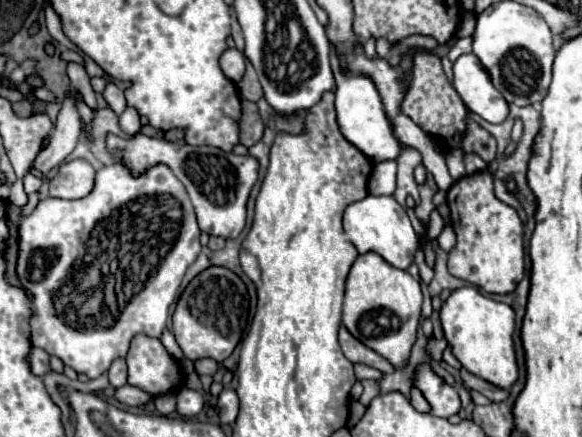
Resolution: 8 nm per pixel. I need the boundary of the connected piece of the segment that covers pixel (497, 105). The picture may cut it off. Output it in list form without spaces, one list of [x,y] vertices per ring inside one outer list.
[[[468,53],[454,61],[452,87],[460,95],[470,113],[480,115],[488,123],[502,123],[508,115],[506,99],[490,83],[490,75],[478,63],[478,57]]]

